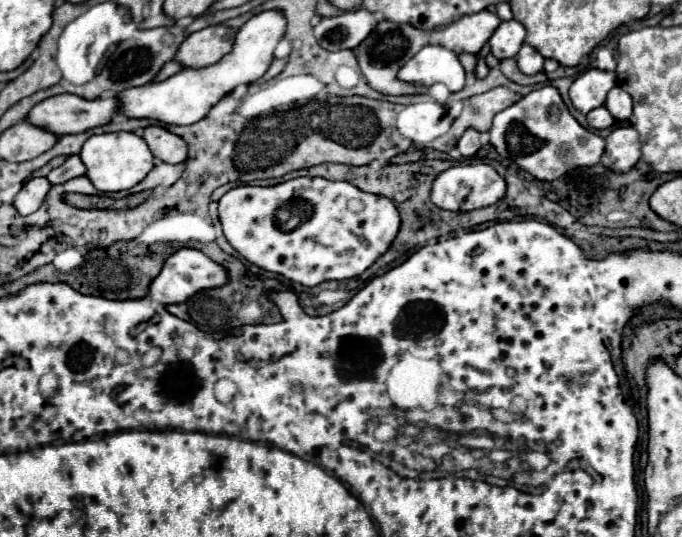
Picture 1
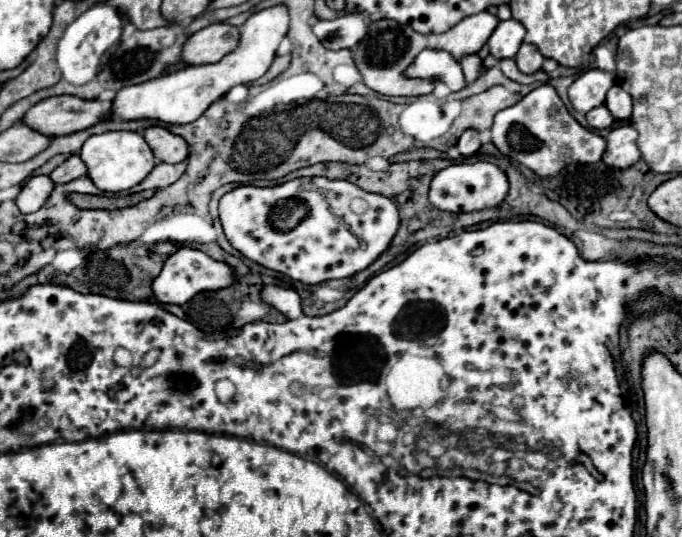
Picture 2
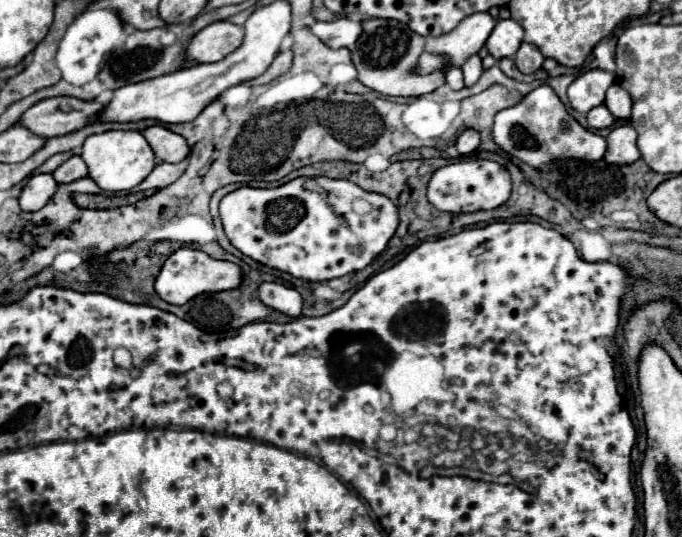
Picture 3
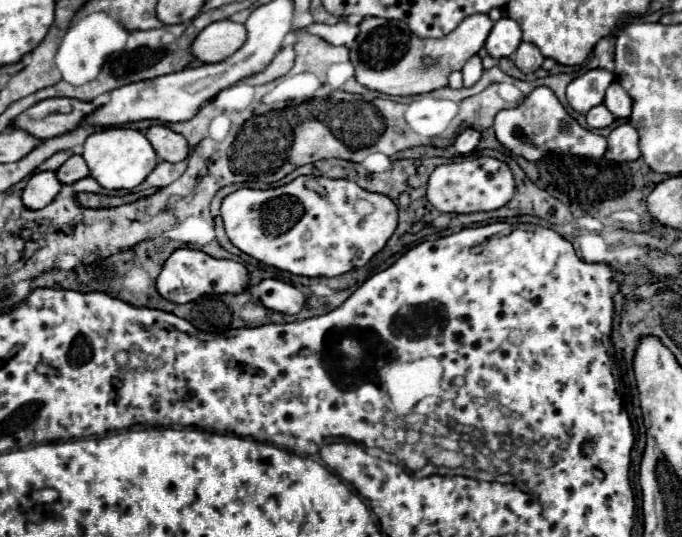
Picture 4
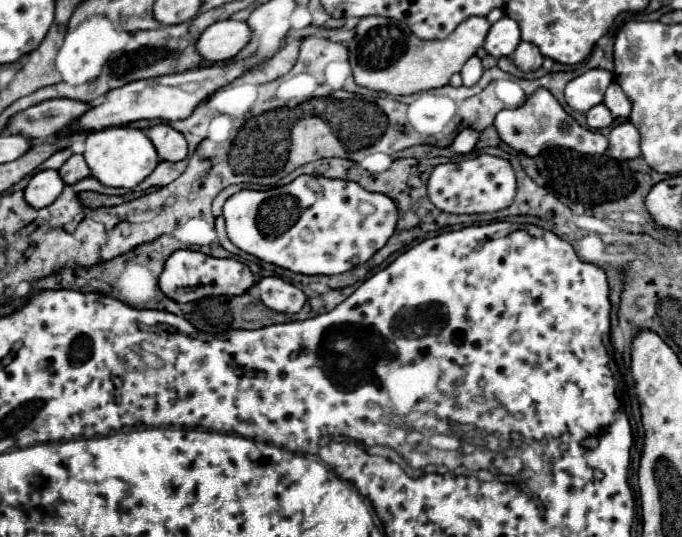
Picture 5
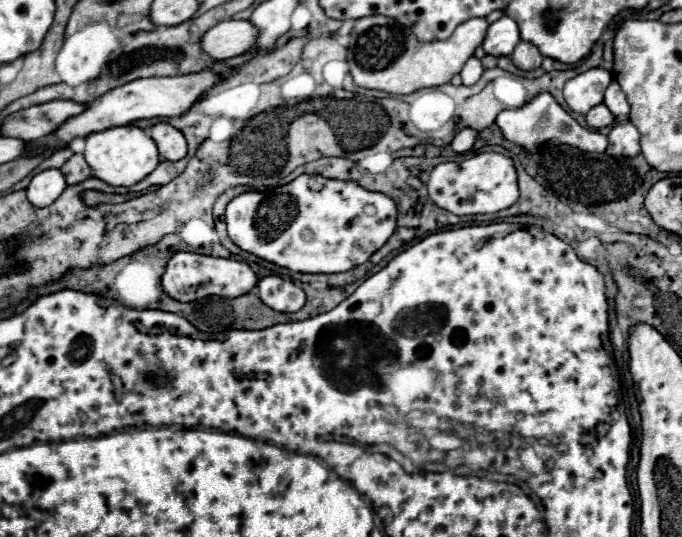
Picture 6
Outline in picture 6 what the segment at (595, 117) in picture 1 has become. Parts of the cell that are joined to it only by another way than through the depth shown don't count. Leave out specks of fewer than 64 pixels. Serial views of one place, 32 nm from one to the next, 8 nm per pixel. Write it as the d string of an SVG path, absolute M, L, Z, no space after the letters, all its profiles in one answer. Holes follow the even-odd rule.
M598 104L598 106L594 106L588 114L586 114L586 122L588 122L588 126L590 128L604 128L604 126L610 126L612 122L614 122L614 116L612 116L612 112L604 106L604 104Z

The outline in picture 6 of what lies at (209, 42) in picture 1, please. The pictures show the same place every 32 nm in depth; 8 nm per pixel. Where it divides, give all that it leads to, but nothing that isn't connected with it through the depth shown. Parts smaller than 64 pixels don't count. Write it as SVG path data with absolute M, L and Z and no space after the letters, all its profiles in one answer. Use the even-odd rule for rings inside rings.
M224 20L212 26L200 40L200 48L212 60L228 60L250 50L256 42L256 28L248 20Z

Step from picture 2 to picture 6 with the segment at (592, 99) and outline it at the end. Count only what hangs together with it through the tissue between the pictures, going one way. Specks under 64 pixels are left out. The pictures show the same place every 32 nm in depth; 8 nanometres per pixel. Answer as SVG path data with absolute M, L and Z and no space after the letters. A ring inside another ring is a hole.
M592 68L568 80L564 86L564 98L570 110L586 114L592 106L602 102L604 90L608 88L610 82L612 82L612 72L604 68Z

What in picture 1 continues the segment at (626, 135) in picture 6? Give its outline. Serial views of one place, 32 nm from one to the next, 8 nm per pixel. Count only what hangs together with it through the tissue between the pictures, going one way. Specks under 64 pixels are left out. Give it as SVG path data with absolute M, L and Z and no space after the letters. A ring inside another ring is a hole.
M620 126L606 138L602 164L612 172L630 172L640 160L640 136L632 126Z

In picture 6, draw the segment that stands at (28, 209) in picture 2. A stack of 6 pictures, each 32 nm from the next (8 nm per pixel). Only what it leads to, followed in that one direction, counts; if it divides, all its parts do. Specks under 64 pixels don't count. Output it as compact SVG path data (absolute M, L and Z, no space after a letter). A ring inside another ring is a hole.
M44 170L36 174L30 180L30 186L26 188L26 196L34 208L44 208L50 206L66 188L64 176L60 170Z

